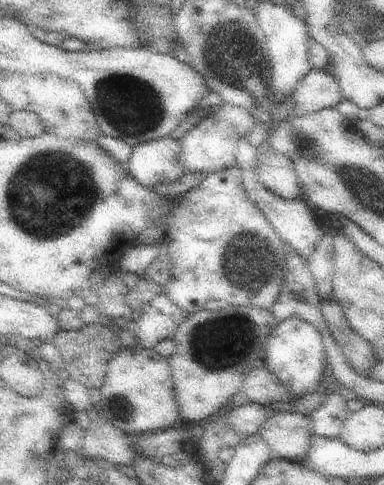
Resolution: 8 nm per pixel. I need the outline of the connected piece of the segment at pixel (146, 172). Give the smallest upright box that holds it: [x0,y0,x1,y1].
[125,135,189,189]

